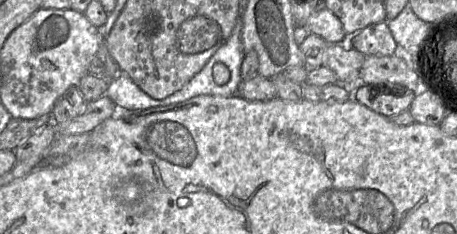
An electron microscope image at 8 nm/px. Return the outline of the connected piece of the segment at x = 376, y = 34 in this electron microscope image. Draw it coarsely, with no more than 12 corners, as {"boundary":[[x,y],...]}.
{"boundary":[[386,21],[368,25],[347,45],[365,56],[397,47]]}

